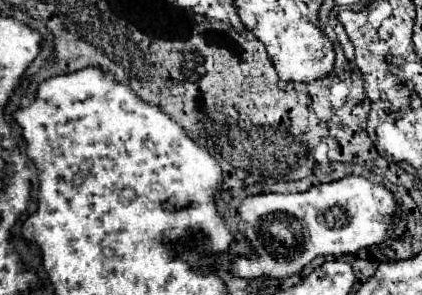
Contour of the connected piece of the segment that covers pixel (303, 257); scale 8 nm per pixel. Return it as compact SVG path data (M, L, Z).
M345 176L337 182L313 186L303 194L249 196L243 200L239 214L247 224L243 234L255 248L257 258L235 258L231 272L241 278L287 278L301 272L317 256L357 254L387 238L397 210L395 194L363 176Z

